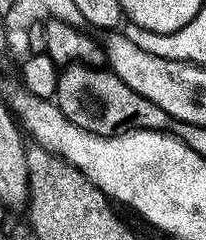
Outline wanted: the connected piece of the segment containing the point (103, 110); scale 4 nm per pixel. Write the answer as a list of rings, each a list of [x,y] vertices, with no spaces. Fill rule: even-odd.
[[[69,63],[61,70],[54,102],[67,119],[74,121],[74,125],[99,135],[114,135],[134,130],[164,131],[170,123],[168,115],[162,113],[162,109],[158,109],[154,101],[146,101],[142,93],[134,93],[134,89],[130,89],[130,85],[126,85],[126,81],[122,81],[114,72],[98,67],[85,67],[82,63]]]

